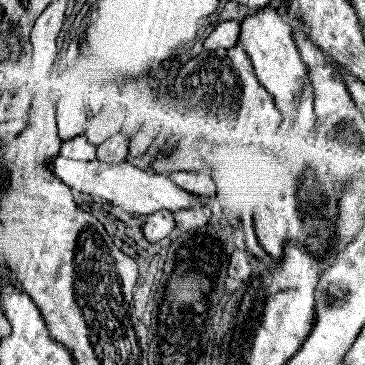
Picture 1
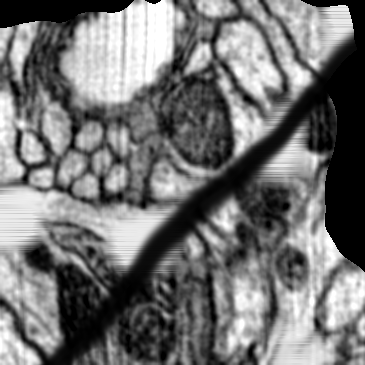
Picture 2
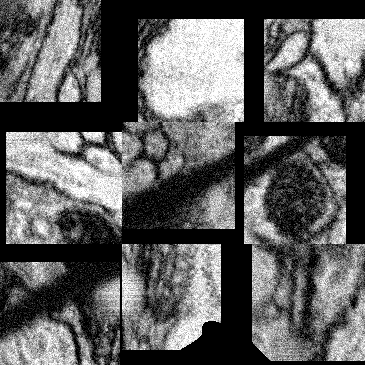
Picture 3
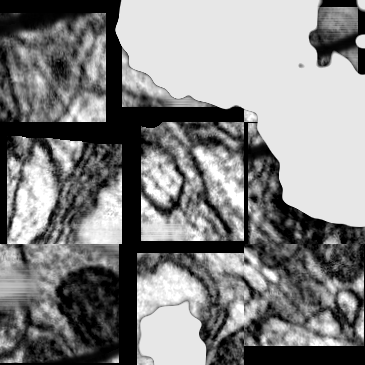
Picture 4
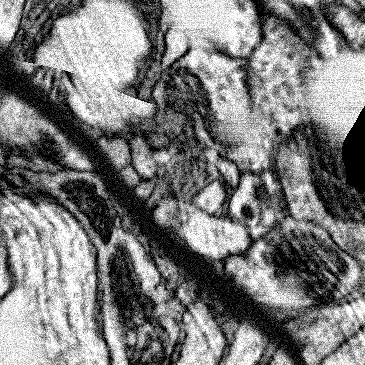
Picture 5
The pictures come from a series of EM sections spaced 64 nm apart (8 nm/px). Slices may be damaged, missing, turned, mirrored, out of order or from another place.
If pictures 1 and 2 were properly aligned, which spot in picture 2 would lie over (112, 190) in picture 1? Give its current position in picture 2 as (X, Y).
(88, 220)

